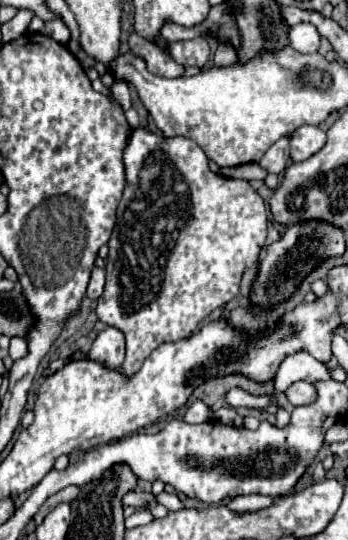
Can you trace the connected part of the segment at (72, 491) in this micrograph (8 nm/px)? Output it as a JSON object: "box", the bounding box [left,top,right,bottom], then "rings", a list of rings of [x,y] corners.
{"box":[34,486,80,524],"rings":[[[68,486],[68,488],[64,488],[64,490],[60,490],[60,492],[56,492],[54,496],[50,496],[42,506],[40,506],[40,510],[36,512],[36,516],[34,516],[34,522],[36,524],[40,524],[42,520],[44,520],[44,516],[54,508],[54,506],[58,506],[58,504],[62,504],[62,502],[66,502],[66,504],[70,504],[76,496],[78,496],[78,492],[80,492],[80,488],[78,486]]]}

